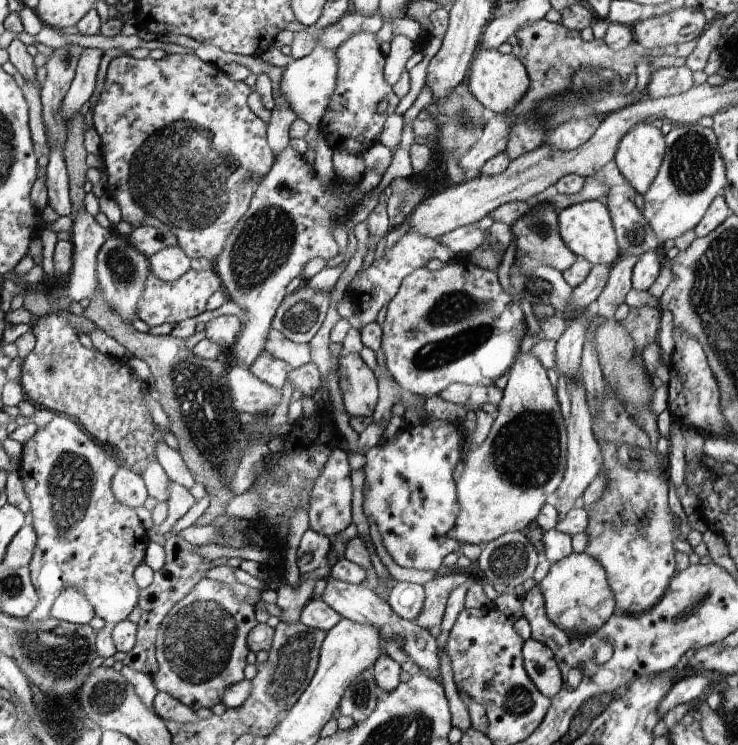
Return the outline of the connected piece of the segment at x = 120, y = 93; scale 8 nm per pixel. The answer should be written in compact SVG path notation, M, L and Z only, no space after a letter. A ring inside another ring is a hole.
M122 54L120 57L112 59L108 66L104 90L100 95L100 100L92 112L92 124L101 139L101 158L103 166L106 167L108 182L105 195L113 198L120 207L124 221L129 222L138 228L139 226L153 226L157 229L168 230L175 234L177 244L186 252L190 258L207 258L214 260L222 254L225 249L226 238L234 232L238 221L248 212L250 202L256 193L256 186L252 184L250 178L254 172L264 176L273 168L272 147L266 142L266 124L248 108L248 98L250 88L244 81L232 82L224 72L220 72L214 64L204 64L200 62L198 56L190 54L166 54L161 59L155 60L150 56L144 59L135 59L129 55Z

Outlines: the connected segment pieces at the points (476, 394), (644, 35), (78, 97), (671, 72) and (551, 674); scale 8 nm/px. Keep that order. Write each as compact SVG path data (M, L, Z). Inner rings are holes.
M454 383L446 386L439 396L446 402L454 402L458 406L464 406L464 408L471 410L474 409L474 406L481 408L487 402L498 405L502 400L502 391L496 384L486 387L484 385Z
M678 8L672 14L652 16L632 26L633 38L643 47L683 44L702 35L707 29L702 10Z
M92 46L84 47L84 52L80 54L75 76L68 89L68 94L62 100L62 108L60 108L64 122L70 122L80 112L80 108L90 100L103 52L102 48Z
M687 65L653 69L645 96L657 99L682 94L693 87L692 73Z
M528 638L522 656L525 658L525 669L529 671L538 690L548 698L556 697L565 680L553 650L534 638Z

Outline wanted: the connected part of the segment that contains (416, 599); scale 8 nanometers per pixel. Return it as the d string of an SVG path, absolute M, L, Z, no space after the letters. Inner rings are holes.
M395 582L388 594L387 601L396 614L414 621L414 618L422 612L424 600L424 585L412 582Z

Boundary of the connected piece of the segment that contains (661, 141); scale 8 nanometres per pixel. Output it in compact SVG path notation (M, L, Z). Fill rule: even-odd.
M637 124L618 143L614 160L630 186L644 196L658 176L666 154L666 138L652 124Z

